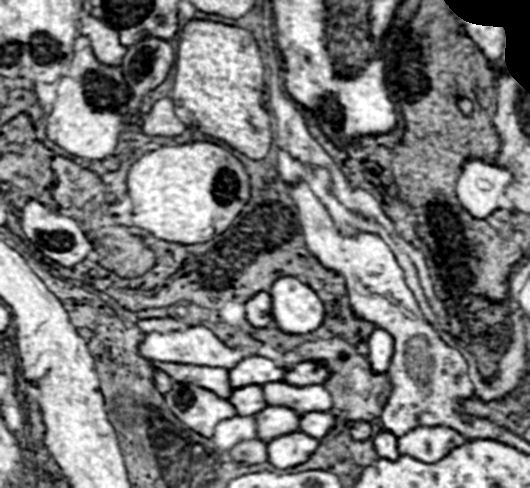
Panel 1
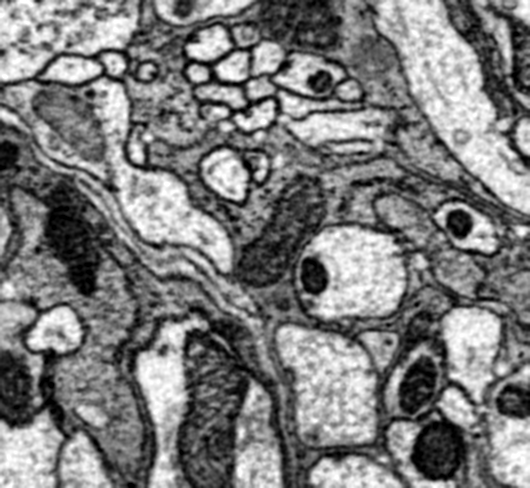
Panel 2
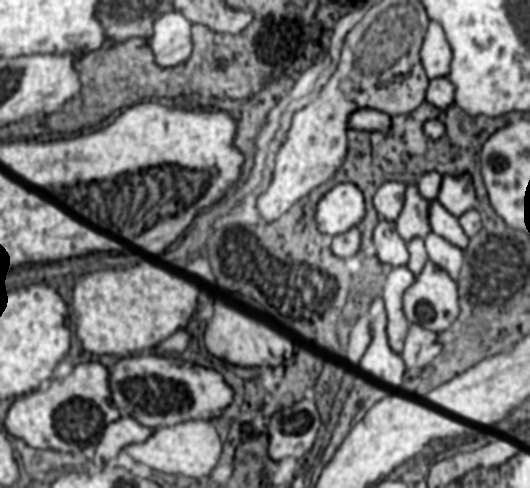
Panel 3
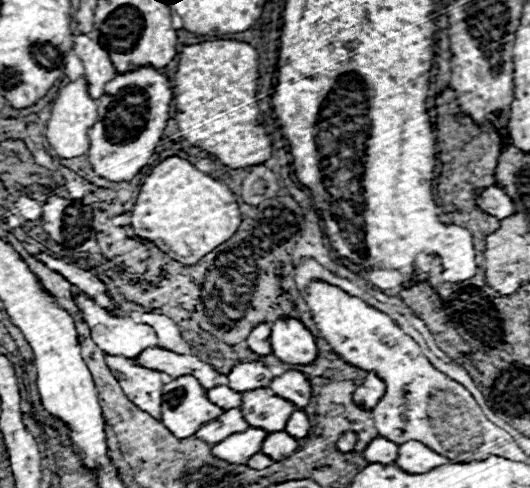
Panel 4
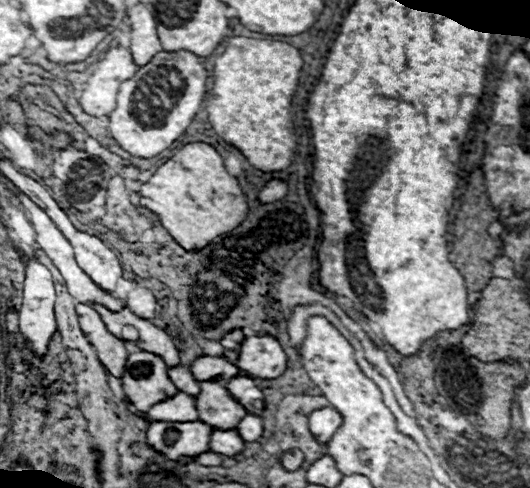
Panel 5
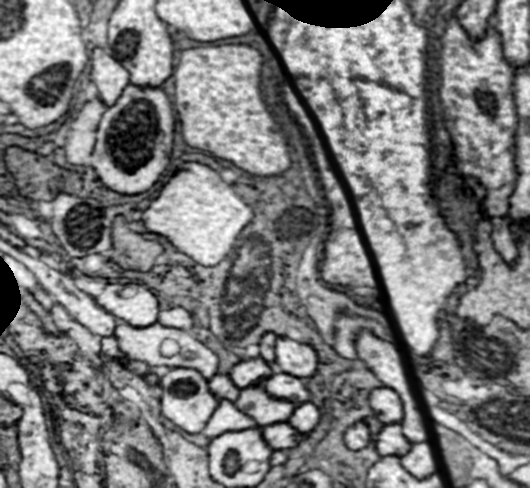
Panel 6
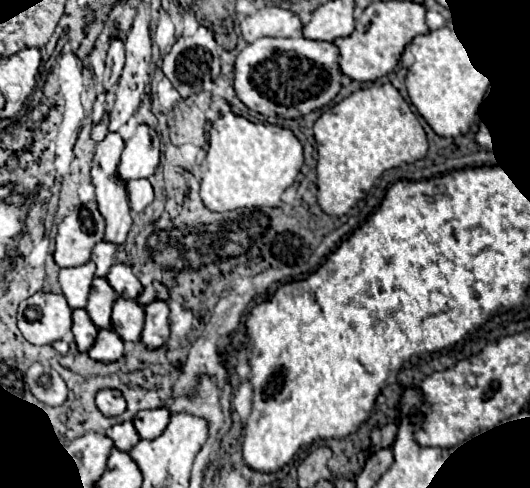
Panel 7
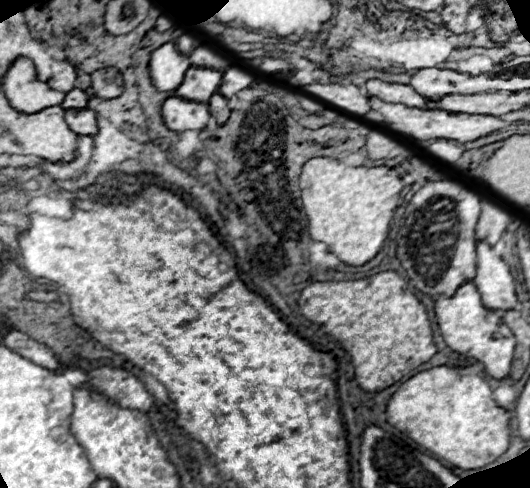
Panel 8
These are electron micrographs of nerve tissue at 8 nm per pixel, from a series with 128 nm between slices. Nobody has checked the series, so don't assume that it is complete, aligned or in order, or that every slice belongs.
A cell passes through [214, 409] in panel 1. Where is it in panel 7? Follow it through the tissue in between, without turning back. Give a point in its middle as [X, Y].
[84, 227]

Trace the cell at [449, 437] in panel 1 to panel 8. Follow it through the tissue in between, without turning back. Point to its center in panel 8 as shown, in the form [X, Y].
[27, 94]

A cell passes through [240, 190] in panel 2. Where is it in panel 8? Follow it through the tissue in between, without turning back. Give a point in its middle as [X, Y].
[179, 116]

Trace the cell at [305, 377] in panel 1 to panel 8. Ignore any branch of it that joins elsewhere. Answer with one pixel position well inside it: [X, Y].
[199, 84]

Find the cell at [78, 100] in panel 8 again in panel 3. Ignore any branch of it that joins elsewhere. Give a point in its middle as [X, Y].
[441, 91]

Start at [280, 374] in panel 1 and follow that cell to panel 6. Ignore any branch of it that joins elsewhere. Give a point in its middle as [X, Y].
[248, 372]

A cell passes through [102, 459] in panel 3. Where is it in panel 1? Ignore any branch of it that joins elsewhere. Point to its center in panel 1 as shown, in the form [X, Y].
[106, 44]

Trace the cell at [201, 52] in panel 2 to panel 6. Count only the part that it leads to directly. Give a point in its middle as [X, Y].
[281, 435]

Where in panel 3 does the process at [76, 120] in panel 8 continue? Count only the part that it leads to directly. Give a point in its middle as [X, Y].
[370, 119]

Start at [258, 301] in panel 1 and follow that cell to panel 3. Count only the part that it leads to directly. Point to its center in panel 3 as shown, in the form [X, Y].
[345, 244]

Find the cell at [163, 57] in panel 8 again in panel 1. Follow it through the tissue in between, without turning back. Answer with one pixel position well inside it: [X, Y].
[317, 424]

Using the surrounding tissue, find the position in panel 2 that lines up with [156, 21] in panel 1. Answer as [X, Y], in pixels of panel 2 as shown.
[405, 443]

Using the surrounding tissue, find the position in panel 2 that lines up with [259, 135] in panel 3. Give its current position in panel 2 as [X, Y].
[149, 242]

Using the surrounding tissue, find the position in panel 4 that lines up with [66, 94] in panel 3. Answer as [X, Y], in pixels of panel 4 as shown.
[463, 88]

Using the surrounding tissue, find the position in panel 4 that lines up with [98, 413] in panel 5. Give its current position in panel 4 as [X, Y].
[145, 449]

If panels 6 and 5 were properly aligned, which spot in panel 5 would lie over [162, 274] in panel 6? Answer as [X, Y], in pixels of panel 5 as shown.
[142, 253]

